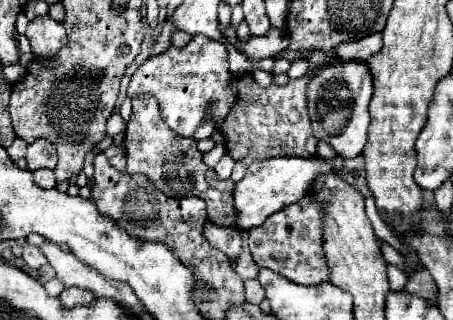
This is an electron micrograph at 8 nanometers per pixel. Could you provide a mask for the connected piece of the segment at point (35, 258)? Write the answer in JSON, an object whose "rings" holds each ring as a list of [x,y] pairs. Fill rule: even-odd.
{"rings":[[[24,243],[22,245],[22,259],[24,259],[24,263],[30,267],[30,269],[40,269],[40,267],[44,267],[48,261],[46,261],[46,255],[36,247],[36,245],[32,245],[32,243]]]}

